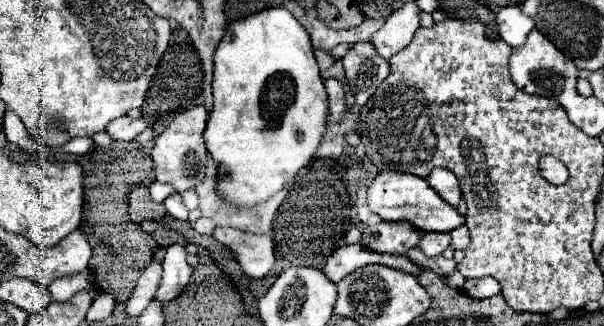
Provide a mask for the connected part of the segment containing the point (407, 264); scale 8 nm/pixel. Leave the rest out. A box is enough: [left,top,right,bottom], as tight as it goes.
[322,244,422,282]

